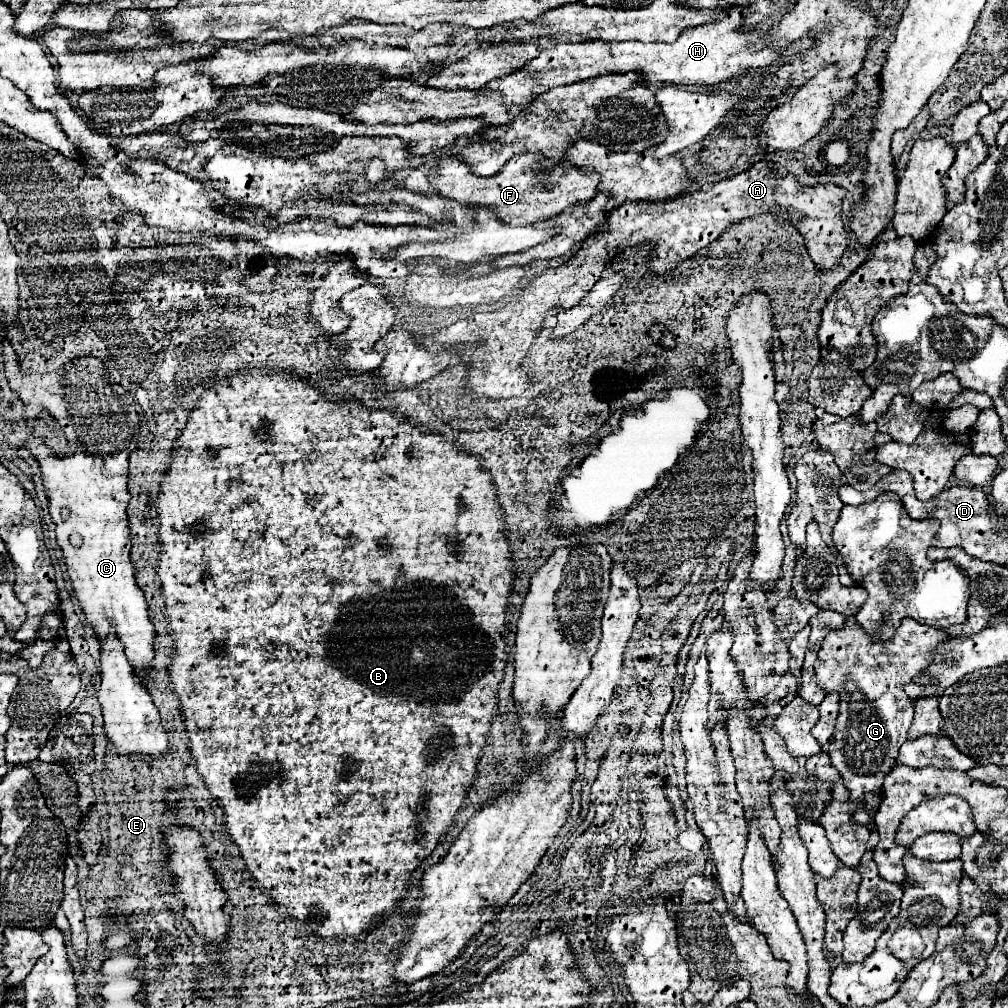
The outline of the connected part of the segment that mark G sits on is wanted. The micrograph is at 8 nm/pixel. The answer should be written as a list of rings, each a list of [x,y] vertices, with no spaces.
[[[847,616],[845,628],[833,630],[825,636],[819,650],[819,658],[815,660],[815,676],[823,690],[837,690],[841,694],[841,712],[837,718],[835,732],[827,744],[827,752],[833,760],[833,766],[839,770],[845,788],[849,788],[851,800],[861,802],[865,792],[881,792],[883,778],[895,766],[897,750],[907,740],[907,732],[913,722],[913,704],[909,696],[903,692],[903,688],[907,686],[907,682],[911,682],[915,674],[919,674],[931,664],[933,650],[947,640],[949,636],[943,630],[927,628],[915,620],[903,620],[893,640],[877,642],[875,636],[863,634],[859,624],[855,624],[855,616]]]

